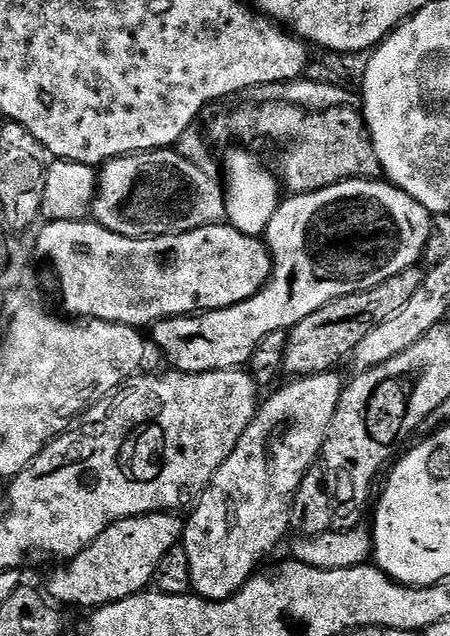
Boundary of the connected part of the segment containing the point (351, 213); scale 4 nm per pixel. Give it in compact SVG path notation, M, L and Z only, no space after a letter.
M356 179L342 181L312 193L288 196L277 207L265 234L273 264L271 277L257 295L224 309L208 309L201 313L187 313L184 317L167 317L150 326L149 337L172 361L181 373L212 373L246 366L253 351L270 333L290 331L313 311L341 299L345 295L360 293L393 279L397 271L410 265L419 265L423 249L431 235L433 215L417 199L413 199L396 185L383 179Z

